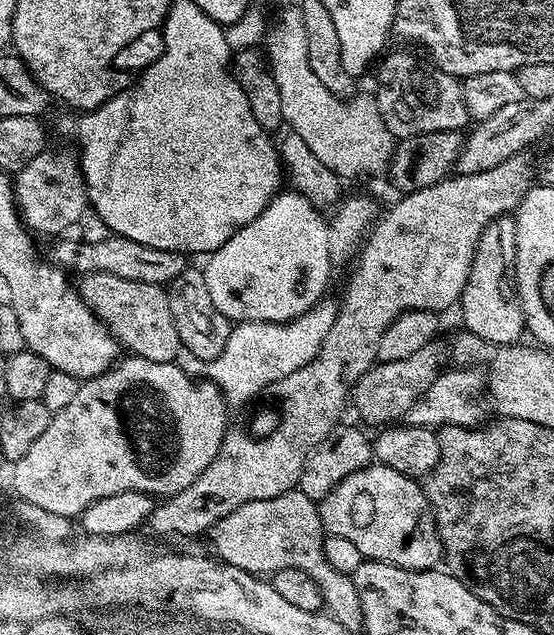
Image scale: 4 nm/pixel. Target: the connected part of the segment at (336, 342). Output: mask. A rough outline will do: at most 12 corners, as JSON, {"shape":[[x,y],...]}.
{"shape":[[520,155],[400,196],[337,319],[149,522],[195,537],[296,488],[400,313],[462,293]]}

